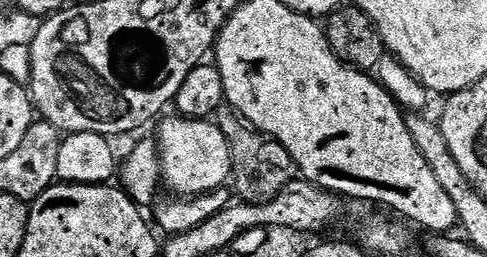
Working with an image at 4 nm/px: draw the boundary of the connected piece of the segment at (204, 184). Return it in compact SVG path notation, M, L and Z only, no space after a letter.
M170 114L158 126L156 143L162 161L162 179L165 187L174 191L171 193L182 198L203 196L206 192L214 192L223 187L231 179L228 138L224 138L217 123L210 120L189 120L187 116Z

